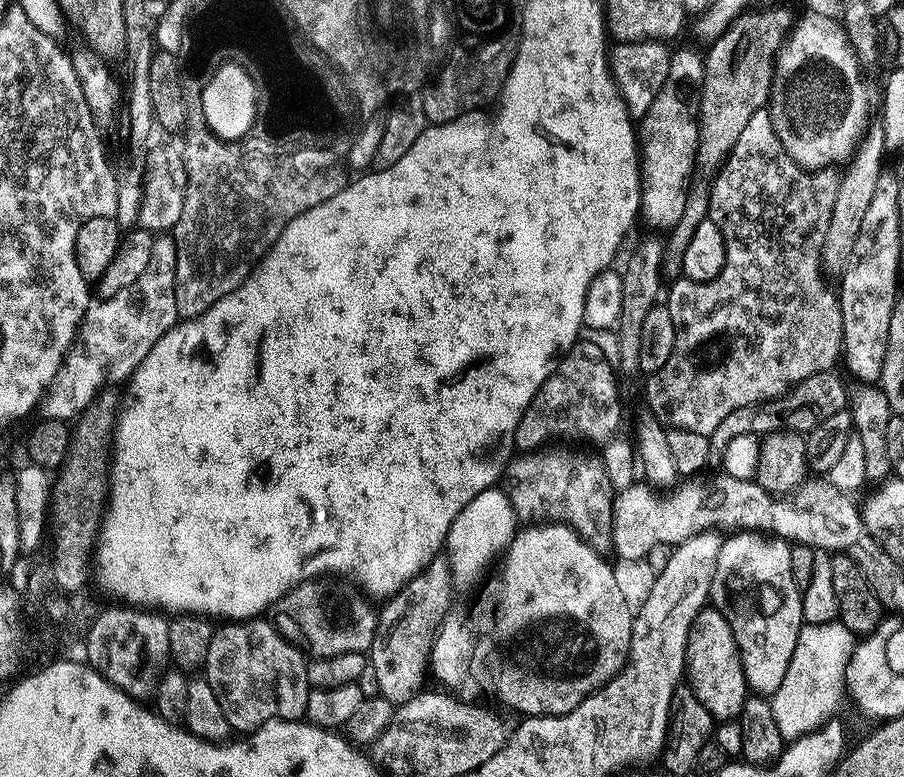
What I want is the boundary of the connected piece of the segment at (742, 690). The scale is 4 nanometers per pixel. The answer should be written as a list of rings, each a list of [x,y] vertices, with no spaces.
[[[705,606],[690,626],[686,684],[716,722],[737,719],[744,703],[748,701],[750,689],[744,677],[740,651],[734,642],[730,622],[726,622],[726,618],[722,618],[722,614],[714,607]]]

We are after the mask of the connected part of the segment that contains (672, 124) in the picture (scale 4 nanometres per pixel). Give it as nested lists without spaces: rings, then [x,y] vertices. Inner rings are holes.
[[[680,48],[671,53],[666,82],[650,102],[650,110],[638,120],[639,215],[652,228],[671,230],[686,210],[688,189],[696,170],[698,150],[698,108],[684,88],[699,89],[704,80],[704,62],[701,53],[692,48]]]

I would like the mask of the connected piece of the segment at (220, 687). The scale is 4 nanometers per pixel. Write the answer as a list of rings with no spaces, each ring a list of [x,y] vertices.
[[[264,618],[224,622],[213,631],[202,669],[233,733],[251,734],[273,720],[299,721],[304,716],[310,685],[305,653]]]

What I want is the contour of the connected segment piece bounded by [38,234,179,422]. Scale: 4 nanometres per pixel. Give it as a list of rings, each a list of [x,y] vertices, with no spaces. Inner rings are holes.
[[[168,234],[157,235],[152,242],[150,266],[142,270],[142,278],[126,286],[126,290],[118,290],[114,298],[89,303],[80,331],[64,355],[64,364],[38,404],[38,412],[43,419],[75,421],[80,412],[90,406],[101,388],[107,384],[119,385],[119,380],[120,383],[127,381],[142,358],[150,354],[154,342],[178,323],[175,264],[176,241]]]

